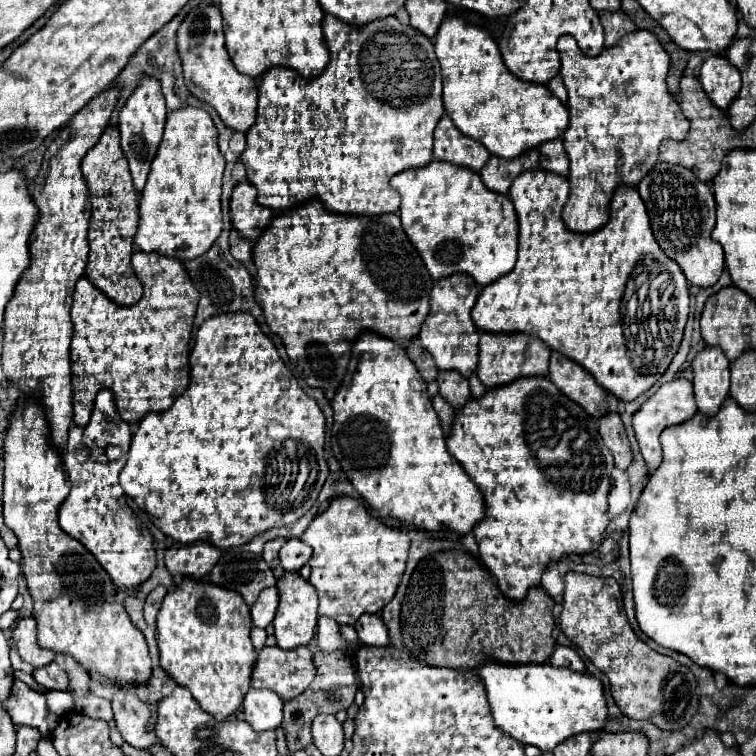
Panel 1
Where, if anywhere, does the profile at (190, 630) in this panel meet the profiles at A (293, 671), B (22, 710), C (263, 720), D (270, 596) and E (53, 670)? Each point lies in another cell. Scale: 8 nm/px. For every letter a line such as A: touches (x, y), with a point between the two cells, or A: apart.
A: touches (252, 669)
B: apart
C: touches (244, 697)
D: touches (250, 616)
E: apart

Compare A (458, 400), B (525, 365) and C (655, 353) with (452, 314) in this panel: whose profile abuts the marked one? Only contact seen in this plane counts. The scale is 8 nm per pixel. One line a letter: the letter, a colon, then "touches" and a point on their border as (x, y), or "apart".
A: touches (454, 370)
B: touches (477, 351)
C: touches (471, 310)

